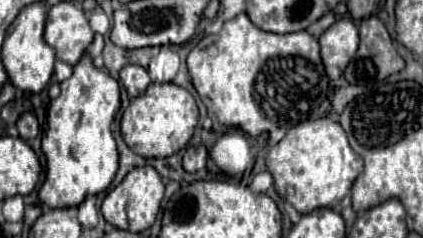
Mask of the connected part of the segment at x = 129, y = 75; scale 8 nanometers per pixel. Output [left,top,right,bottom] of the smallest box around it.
[121,64,151,98]

